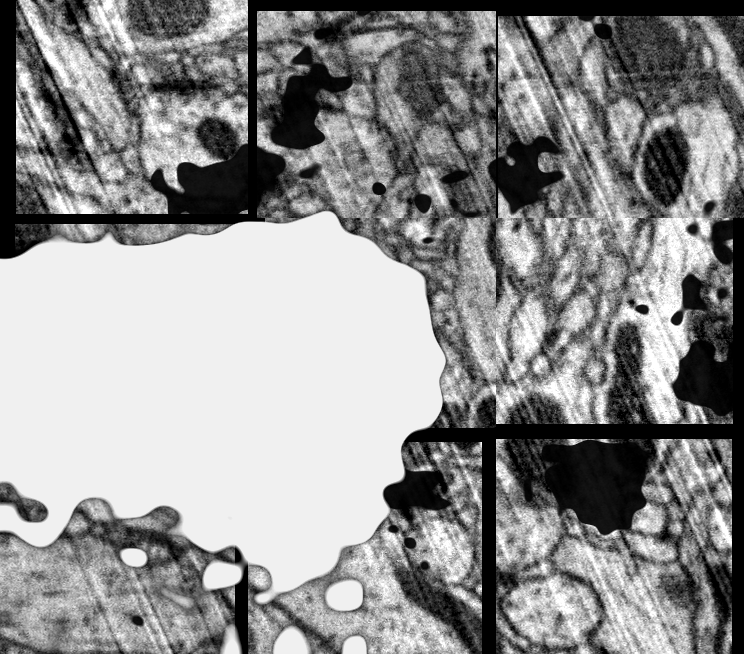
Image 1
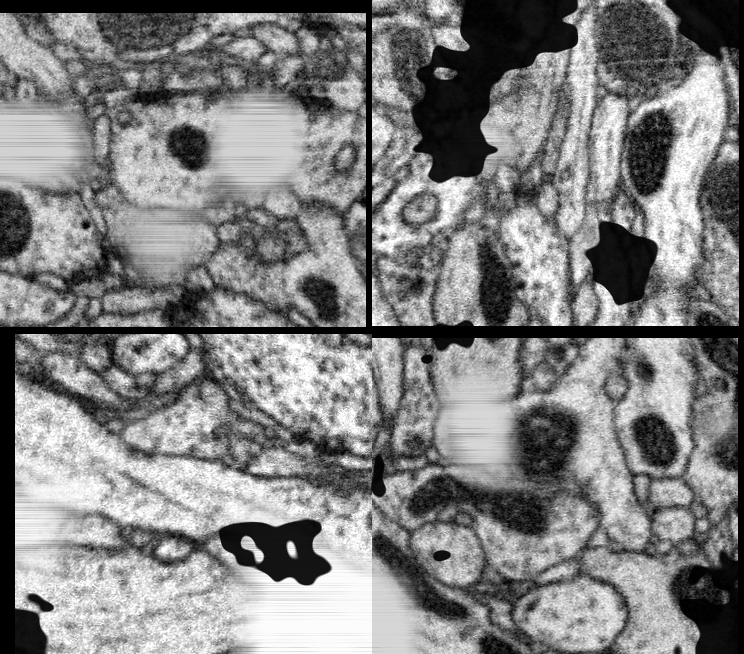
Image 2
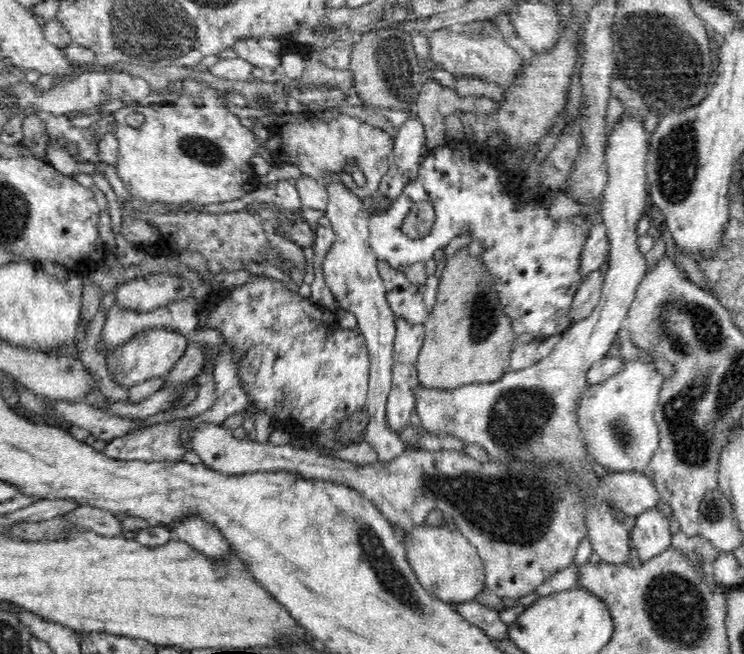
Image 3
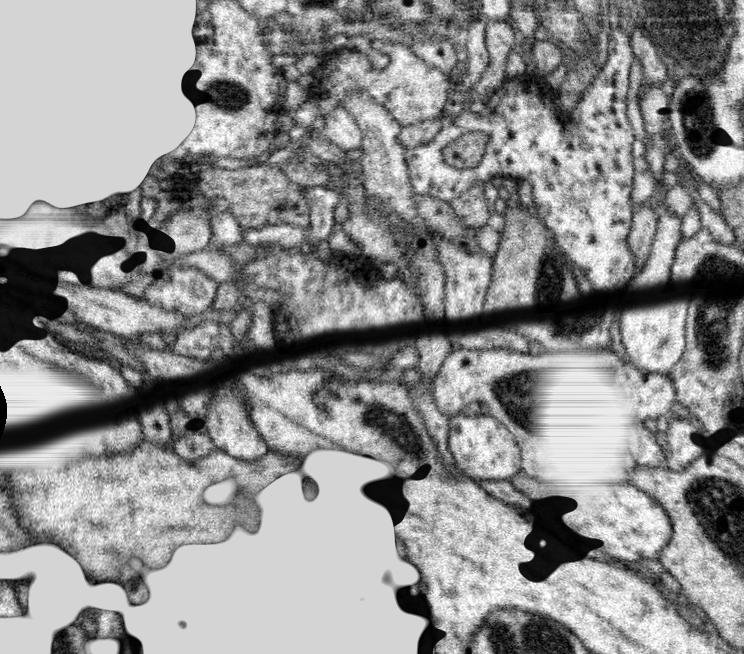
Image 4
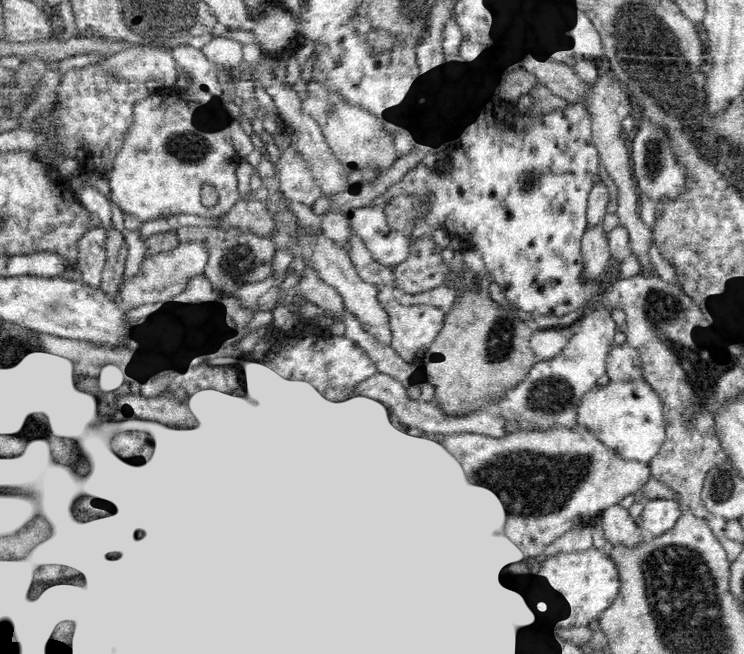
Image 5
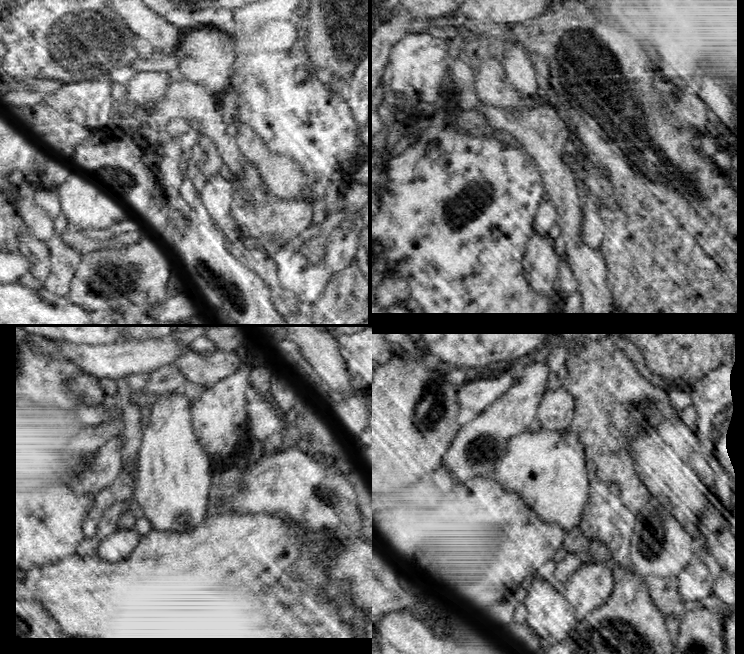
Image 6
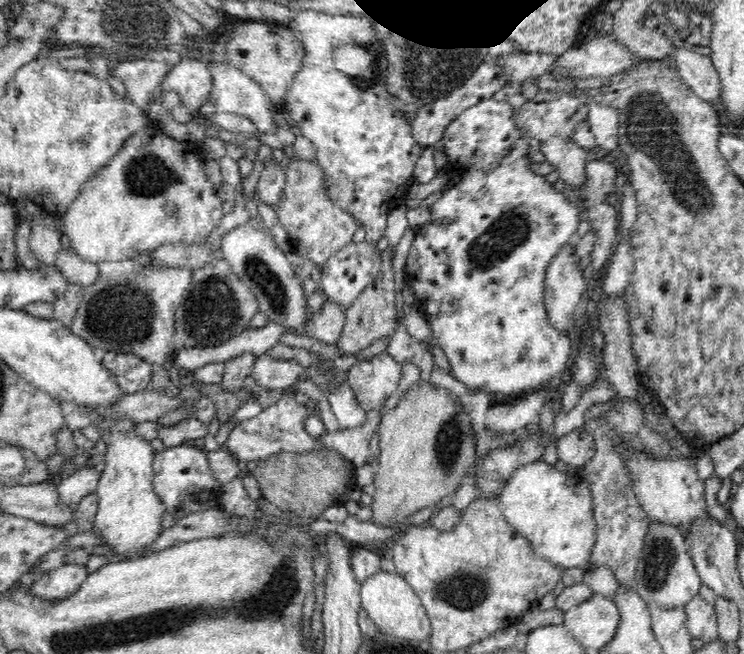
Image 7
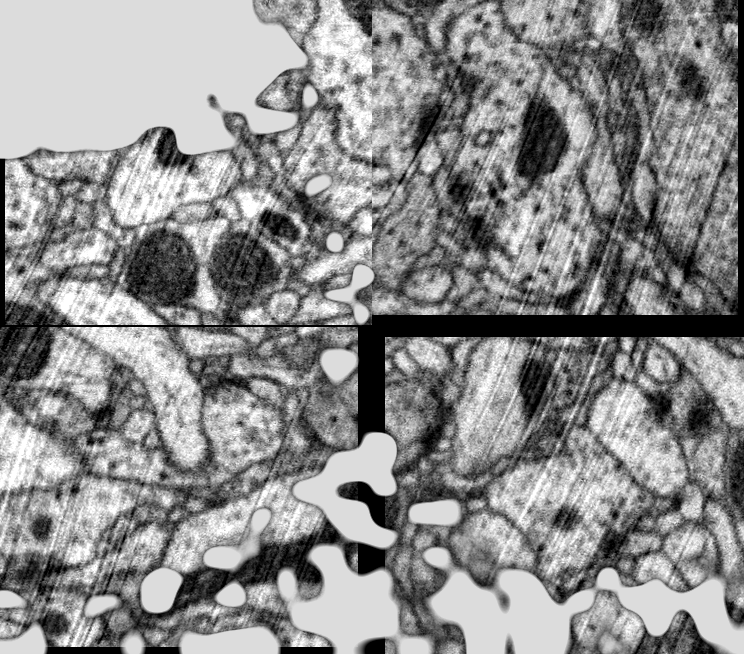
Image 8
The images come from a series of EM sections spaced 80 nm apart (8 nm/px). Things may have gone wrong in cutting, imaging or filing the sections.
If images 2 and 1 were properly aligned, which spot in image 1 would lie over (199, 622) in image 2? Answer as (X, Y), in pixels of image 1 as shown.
(176, 621)

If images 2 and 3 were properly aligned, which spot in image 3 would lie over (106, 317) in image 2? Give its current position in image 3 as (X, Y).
(114, 324)

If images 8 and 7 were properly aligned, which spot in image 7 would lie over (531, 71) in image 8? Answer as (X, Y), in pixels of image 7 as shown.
(515, 166)

